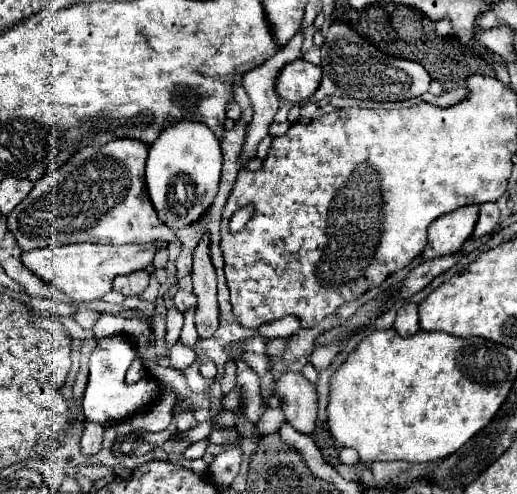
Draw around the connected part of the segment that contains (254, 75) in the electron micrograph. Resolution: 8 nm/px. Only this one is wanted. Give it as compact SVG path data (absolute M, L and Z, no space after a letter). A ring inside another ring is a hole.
M296 34L282 50L278 50L274 54L274 58L268 58L262 66L258 66L258 68L244 74L244 88L246 88L246 92L250 96L252 106L254 106L254 118L252 118L250 126L248 126L248 134L246 134L246 142L244 142L244 150L242 150L242 164L246 164L250 158L256 156L258 142L268 134L268 128L270 128L272 118L278 112L278 104L280 104L280 96L276 94L276 74L280 74L280 70L288 62L302 58L302 44L304 44L304 34Z

